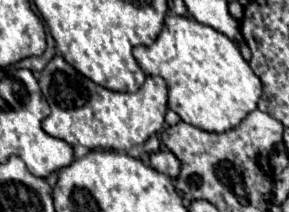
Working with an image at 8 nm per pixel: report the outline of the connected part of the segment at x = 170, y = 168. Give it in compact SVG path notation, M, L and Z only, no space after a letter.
M160 150L160 152L150 154L150 164L154 170L158 170L170 178L176 178L180 174L180 160L168 150Z

